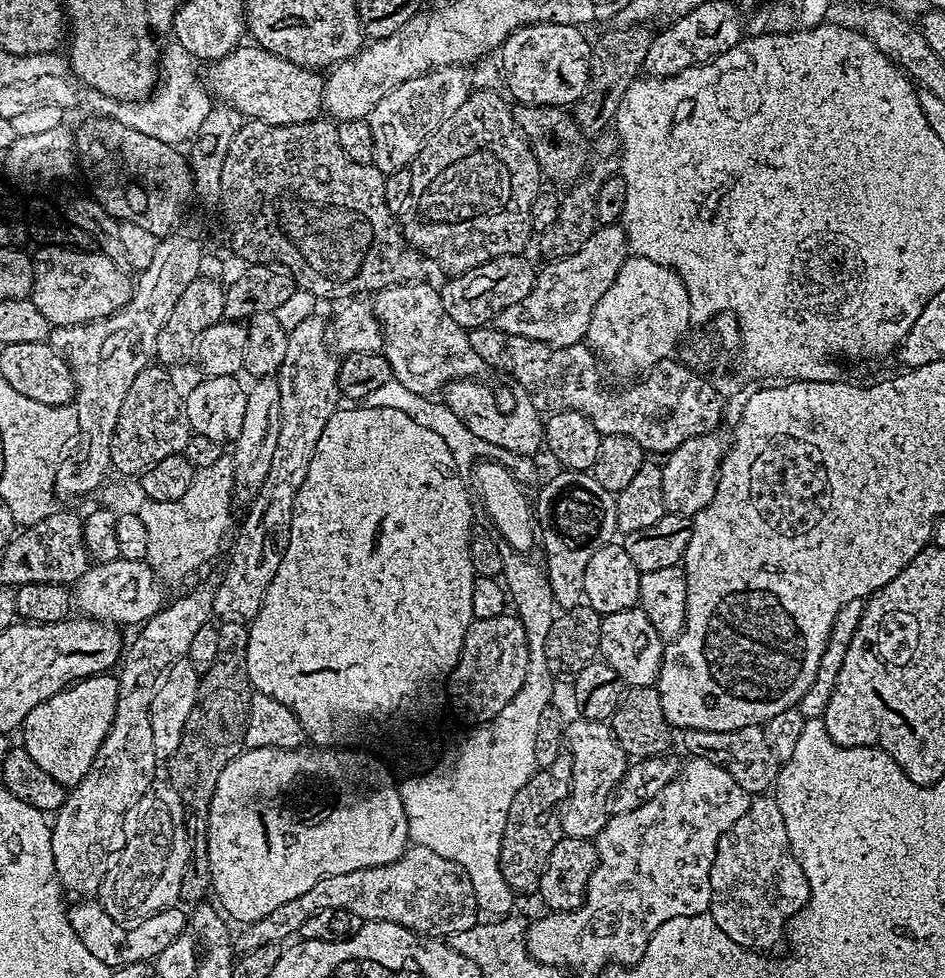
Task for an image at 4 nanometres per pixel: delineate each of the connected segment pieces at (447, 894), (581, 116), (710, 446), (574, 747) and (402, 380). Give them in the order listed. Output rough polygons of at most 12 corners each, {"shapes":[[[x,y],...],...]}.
{"shapes":[[[412,846],[322,878],[243,929],[283,945],[318,910],[450,938],[474,923],[460,869]],[[619,26],[592,44],[570,115],[586,134],[613,123],[653,38]],[[719,431],[663,457],[662,502],[694,517],[712,501],[726,440]],[[607,723],[562,728],[572,781],[561,833],[592,840],[630,760]],[[435,287],[371,301],[391,379],[431,397],[486,365]]]}

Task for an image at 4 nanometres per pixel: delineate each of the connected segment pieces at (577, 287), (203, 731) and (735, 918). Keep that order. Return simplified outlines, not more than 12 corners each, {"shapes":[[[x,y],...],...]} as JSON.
{"shapes":[[[619,223],[545,263],[496,331],[552,348],[587,337],[629,255]],[[216,628],[167,757],[191,851],[208,855],[218,774],[245,751],[248,630]],[[775,795],[720,835],[707,915],[764,954],[808,904]]]}

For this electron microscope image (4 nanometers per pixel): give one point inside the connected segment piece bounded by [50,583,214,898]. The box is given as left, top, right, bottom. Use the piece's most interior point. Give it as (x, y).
(90, 823)

